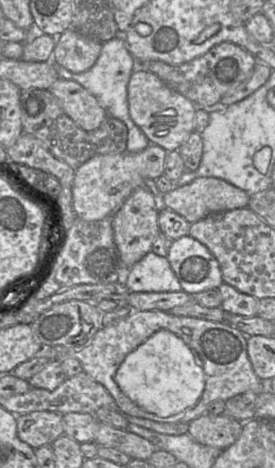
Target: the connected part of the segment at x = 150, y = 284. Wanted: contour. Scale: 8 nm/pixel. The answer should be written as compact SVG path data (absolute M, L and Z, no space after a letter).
M152 251L128 269L121 283L130 292L175 292L182 290L167 257L159 256Z

